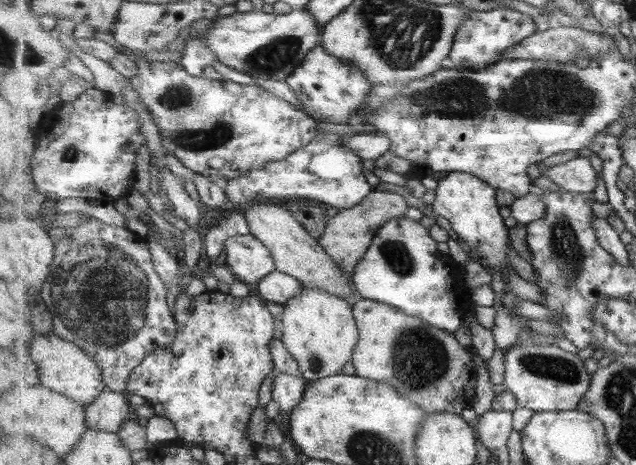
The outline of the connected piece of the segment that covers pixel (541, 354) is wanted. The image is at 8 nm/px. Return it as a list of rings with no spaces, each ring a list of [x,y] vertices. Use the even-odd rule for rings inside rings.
[[[516,343],[504,353],[505,383],[516,395],[519,406],[538,411],[568,411],[576,409],[584,393],[592,385],[592,375],[576,354],[554,345],[521,345]]]

